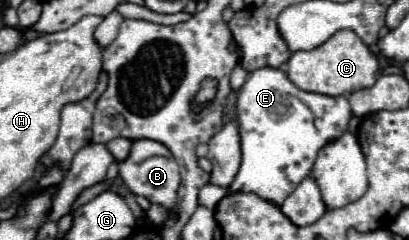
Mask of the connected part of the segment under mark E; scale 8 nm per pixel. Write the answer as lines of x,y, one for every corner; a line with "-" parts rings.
264,67
264,69
252,71
246,83
242,85
240,93
237,93
235,118
240,127
242,159
236,179
230,185
230,191
256,193
258,197
274,205
282,205
286,195
290,195
290,191
294,191
294,187
304,177
310,175
318,151
326,143
336,141
338,137
342,137
342,133
348,131
352,111
344,95
330,97
330,95
318,95
318,93
306,93
298,89
282,69

